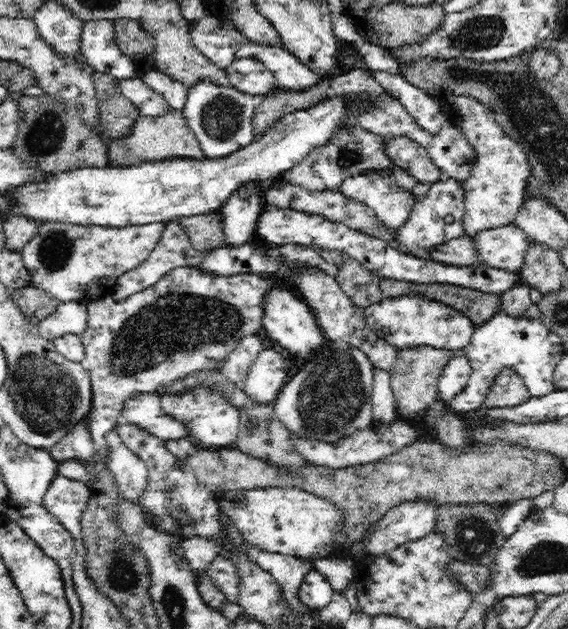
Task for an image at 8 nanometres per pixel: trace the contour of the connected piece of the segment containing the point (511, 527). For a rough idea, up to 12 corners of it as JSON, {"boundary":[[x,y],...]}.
{"boundary":[[532,499],[440,505],[434,532],[452,559],[490,565]]}

